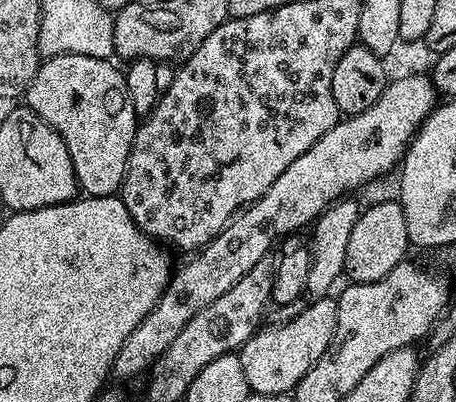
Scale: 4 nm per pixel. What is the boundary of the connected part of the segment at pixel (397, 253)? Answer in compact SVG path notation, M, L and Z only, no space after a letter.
M373 203L360 212L355 227L351 229L348 238L344 274L355 283L370 283L379 281L395 269L395 265L406 262L405 255L411 251L407 235L407 222L401 204Z

